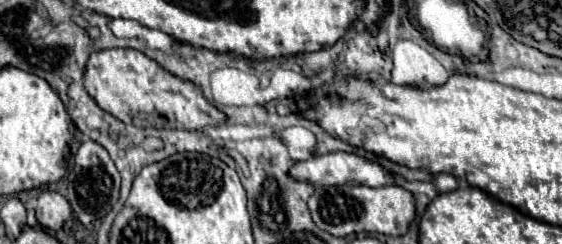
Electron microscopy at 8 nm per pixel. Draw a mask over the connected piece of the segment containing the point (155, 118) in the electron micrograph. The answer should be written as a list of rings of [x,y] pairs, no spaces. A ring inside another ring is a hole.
[[[135,49],[93,51],[85,65],[83,87],[103,111],[137,127],[191,131],[205,125],[225,123],[225,115],[207,103],[199,87],[189,81],[181,81]]]

